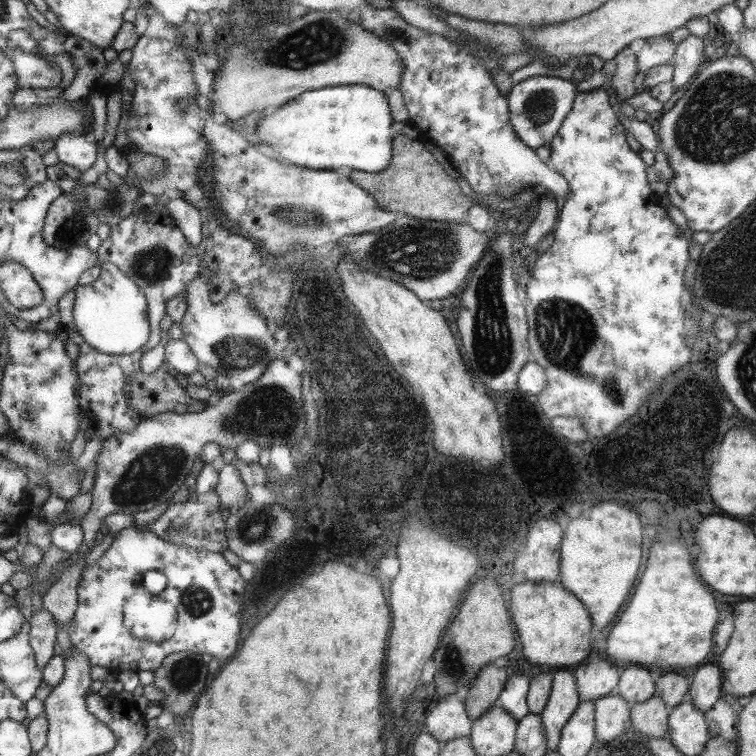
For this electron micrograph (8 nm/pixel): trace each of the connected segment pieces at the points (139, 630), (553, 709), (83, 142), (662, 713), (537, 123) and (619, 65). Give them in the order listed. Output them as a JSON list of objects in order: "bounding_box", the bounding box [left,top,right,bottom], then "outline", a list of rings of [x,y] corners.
[{"bounding_box":[121,589,177,641],"outline":[[[142,589],[124,601],[121,615],[123,626],[137,640],[168,641],[177,627],[174,606]]]},{"bounding_box":[540,671,581,752],"outline":[[[569,671],[556,672],[551,695],[540,712],[542,732],[549,752],[557,750],[562,728],[566,726],[567,720],[574,714],[575,708],[581,702],[577,693],[577,684],[573,682]]]},{"bounding_box":[53,132,97,172],"outline":[[[67,132],[57,136],[53,149],[60,163],[72,166],[79,172],[87,170],[97,158],[96,144],[93,140],[77,132]]]},{"bounding_box":[630,696,669,738],"outline":[[[653,696],[645,703],[630,705],[630,728],[645,737],[664,738],[669,732],[669,714],[669,706],[661,698]]]},{"bounding_box":[506,75,577,149],"outline":[[[534,75],[513,85],[506,98],[509,102],[511,125],[514,126],[515,134],[531,149],[550,142],[557,134],[563,119],[569,114],[575,96],[577,96],[575,84],[561,77],[547,78],[546,75]]]},{"bounding_box":[610,47,637,101],"outline":[[[629,47],[623,48],[614,56],[615,71],[613,72],[610,82],[619,101],[631,98],[637,93],[637,88],[633,86],[633,78],[637,74],[637,60],[635,53]]]}]

